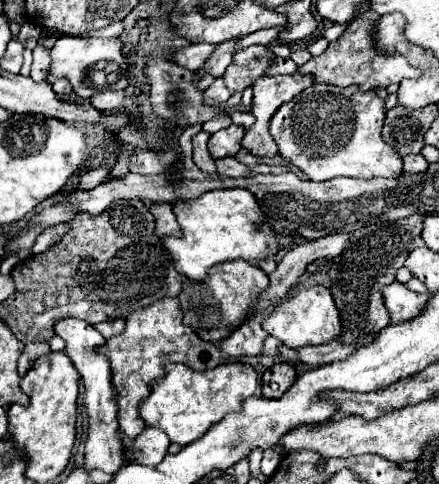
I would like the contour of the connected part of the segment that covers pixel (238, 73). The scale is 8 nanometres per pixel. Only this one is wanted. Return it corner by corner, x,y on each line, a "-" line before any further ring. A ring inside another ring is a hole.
253,45
234,56
223,78
226,87
236,93
252,86
258,76
296,74
296,70
298,66
290,58
276,58
268,46

